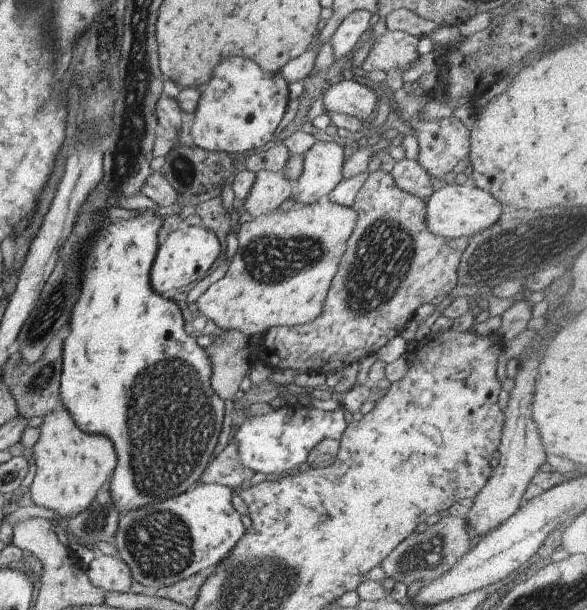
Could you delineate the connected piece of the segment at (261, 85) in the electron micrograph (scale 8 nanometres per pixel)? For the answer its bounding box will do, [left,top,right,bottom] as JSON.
[185,57,288,156]

